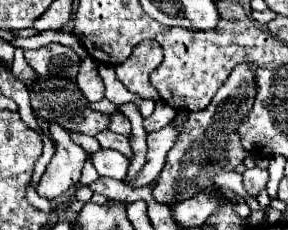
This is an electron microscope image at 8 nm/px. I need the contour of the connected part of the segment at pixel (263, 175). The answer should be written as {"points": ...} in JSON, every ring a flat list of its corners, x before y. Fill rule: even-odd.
{"points":[[258,166,248,168,242,176,244,176,244,188,252,198,256,198,268,184,268,170,266,168,258,168]]}

